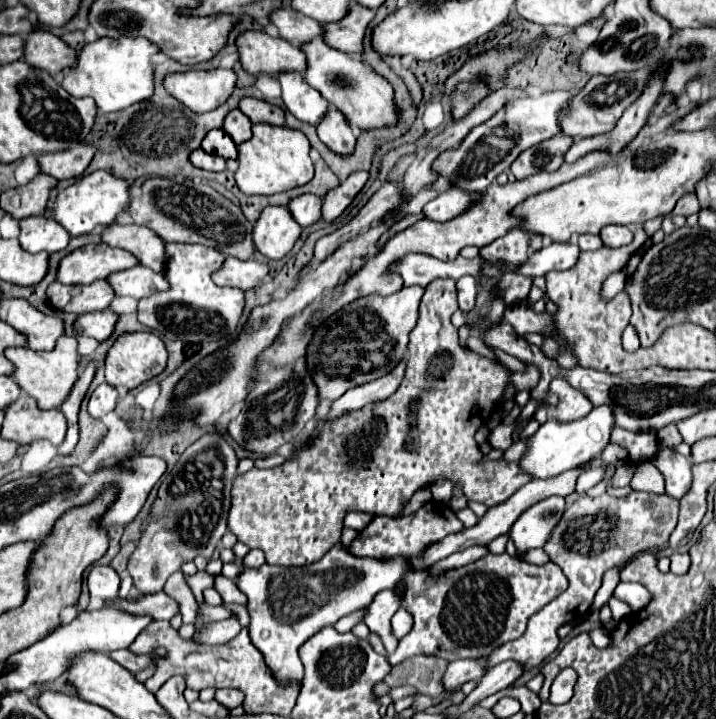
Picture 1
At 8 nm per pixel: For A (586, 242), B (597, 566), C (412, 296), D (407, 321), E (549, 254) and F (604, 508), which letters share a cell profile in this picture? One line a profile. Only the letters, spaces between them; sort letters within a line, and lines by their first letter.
A
B F
C D
E

